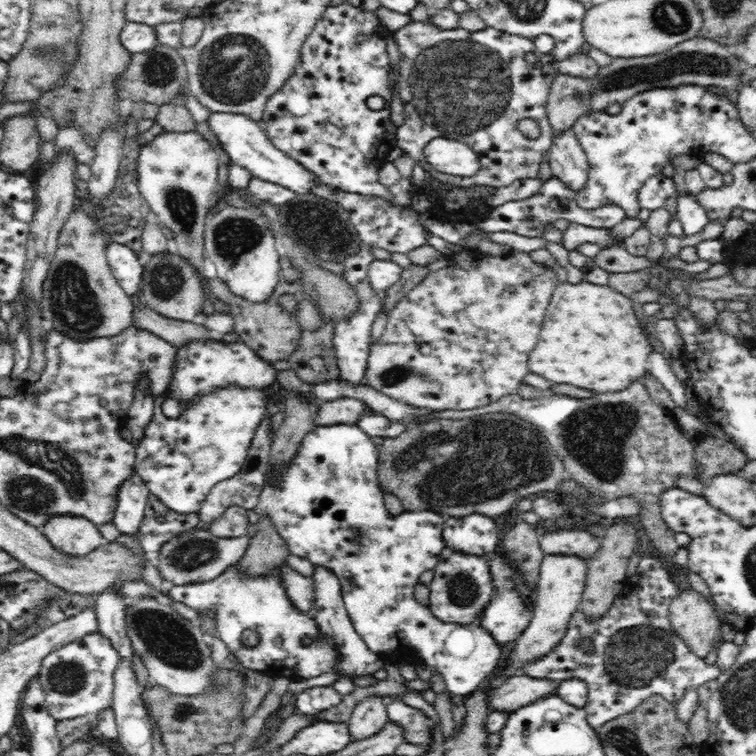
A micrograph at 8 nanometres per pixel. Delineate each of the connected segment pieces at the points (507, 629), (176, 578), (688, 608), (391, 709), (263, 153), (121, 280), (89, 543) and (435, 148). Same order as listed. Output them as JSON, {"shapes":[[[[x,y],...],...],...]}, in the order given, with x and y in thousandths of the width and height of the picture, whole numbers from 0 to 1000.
{"shapes":[[[[653,735],[648,743],[647,765],[649,765],[649,775],[653,786],[653,794],[647,794],[640,804],[636,806],[635,817],[638,825],[651,836],[651,844],[656,845],[659,852],[672,852],[672,849],[683,849],[693,835],[701,828],[704,815],[708,813],[708,804],[704,796],[688,791],[688,786],[680,778],[680,765],[683,765],[683,754],[677,754],[677,749],[672,746],[672,738],[668,735]]],[[[271,697],[235,706],[220,717],[204,743],[216,767],[231,774],[257,774],[283,767],[302,750],[315,746],[329,725],[332,712],[325,706],[315,712],[288,712]]],[[[918,779],[890,794],[884,810],[886,831],[910,854],[914,865],[934,869],[954,849],[954,819],[944,796]]],[[[529,923],[512,926],[511,939],[515,952],[528,958],[536,967],[533,975],[537,983],[570,989],[573,979],[567,966],[570,956],[558,939],[541,934]]],[[[280,148],[274,159],[276,168],[291,187],[296,200],[302,202],[303,209],[327,222],[333,234],[341,234],[347,238],[362,241],[388,251],[392,257],[413,255],[415,246],[423,243],[423,237],[403,225],[397,216],[376,205],[376,201],[361,194],[356,184],[351,180],[344,161],[339,161],[320,151],[304,151],[299,148]]],[[[147,320],[140,329],[144,353],[156,376],[175,393],[185,384],[190,352],[183,345],[183,337],[161,321]]],[[[74,683],[53,698],[74,726],[90,735],[108,737],[139,720],[130,696],[103,683]]],[[[574,183],[563,190],[561,206],[571,222],[587,230],[593,230],[593,220],[606,220],[608,233],[627,233],[630,225],[635,222],[635,213],[630,212],[630,201],[602,184]]]]}

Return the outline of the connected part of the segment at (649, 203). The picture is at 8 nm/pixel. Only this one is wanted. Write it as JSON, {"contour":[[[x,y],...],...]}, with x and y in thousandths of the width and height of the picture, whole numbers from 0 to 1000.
{"contour":[[[868,231],[857,235],[849,249],[844,254],[844,269],[848,275],[857,275],[857,278],[868,278],[878,274],[878,267],[886,259],[898,261],[894,243],[889,234],[880,231]]]}

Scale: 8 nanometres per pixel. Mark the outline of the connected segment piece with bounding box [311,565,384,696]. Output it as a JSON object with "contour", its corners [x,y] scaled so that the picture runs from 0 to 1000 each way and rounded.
{"contour":[[[417,749],[413,767],[415,771],[415,817],[418,827],[423,828],[423,837],[433,839],[434,845],[438,845],[447,856],[452,876],[450,876],[450,886],[444,886],[447,897],[440,909],[455,921],[463,918],[472,907],[464,898],[466,894],[481,894],[488,890],[497,889],[501,884],[507,884],[507,870],[503,869],[492,858],[487,857],[484,848],[471,837],[471,831],[466,827],[466,820],[460,816],[460,808],[454,795],[454,779],[448,769],[448,763],[443,761],[433,749]]]}

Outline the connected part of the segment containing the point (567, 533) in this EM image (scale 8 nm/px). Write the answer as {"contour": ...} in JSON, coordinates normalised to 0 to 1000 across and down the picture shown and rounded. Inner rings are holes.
{"contour":[[[763,700],[720,705],[714,714],[721,734],[763,733],[776,738],[776,743],[786,737],[795,722],[794,710]]]}

